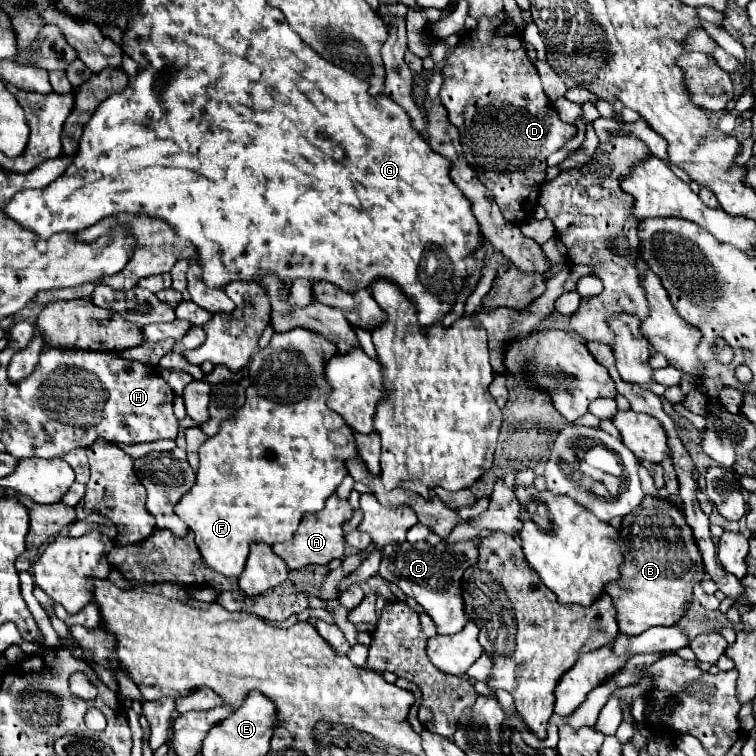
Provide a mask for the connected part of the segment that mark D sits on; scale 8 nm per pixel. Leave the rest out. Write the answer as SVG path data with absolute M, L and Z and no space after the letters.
M500 14L500 18L482 18L478 30L462 34L442 68L444 84L440 88L440 100L448 110L450 122L460 132L466 162L494 194L502 216L522 224L530 220L538 204L548 154L564 148L576 136L578 128L560 120L542 90L540 76L518 32L512 28L516 28L512 20Z

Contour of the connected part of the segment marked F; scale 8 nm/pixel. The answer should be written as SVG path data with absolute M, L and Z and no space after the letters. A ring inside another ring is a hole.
M294 328L288 330L284 334L274 334L270 344L266 348L260 348L254 358L250 360L248 366L248 376L250 376L250 386L248 386L248 402L244 404L244 408L240 408L230 420L224 420L220 426L220 432L212 438L208 438L202 446L200 446L200 466L196 470L196 482L190 488L190 492L186 492L180 502L174 506L174 512L188 524L188 528L196 534L196 546L200 550L200 556L204 560L204 564L216 572L220 572L226 578L238 578L244 572L246 566L246 558L248 558L248 546L252 542L264 542L264 544L276 544L276 542L288 542L292 538L292 534L298 528L298 522L304 514L308 512L318 512L324 508L326 498L336 490L336 486L342 482L342 478L348 474L344 460L346 458L354 458L356 456L356 444L352 438L352 428L344 426L344 420L334 412L328 410L326 406L326 398L328 398L328 382L324 382L324 354L332 354L332 350L336 350L336 346L332 342L328 342L326 338L314 334L312 330L306 328ZM274 400L300 400L300 402L292 402L292 404L282 404L282 402L274 402Z

